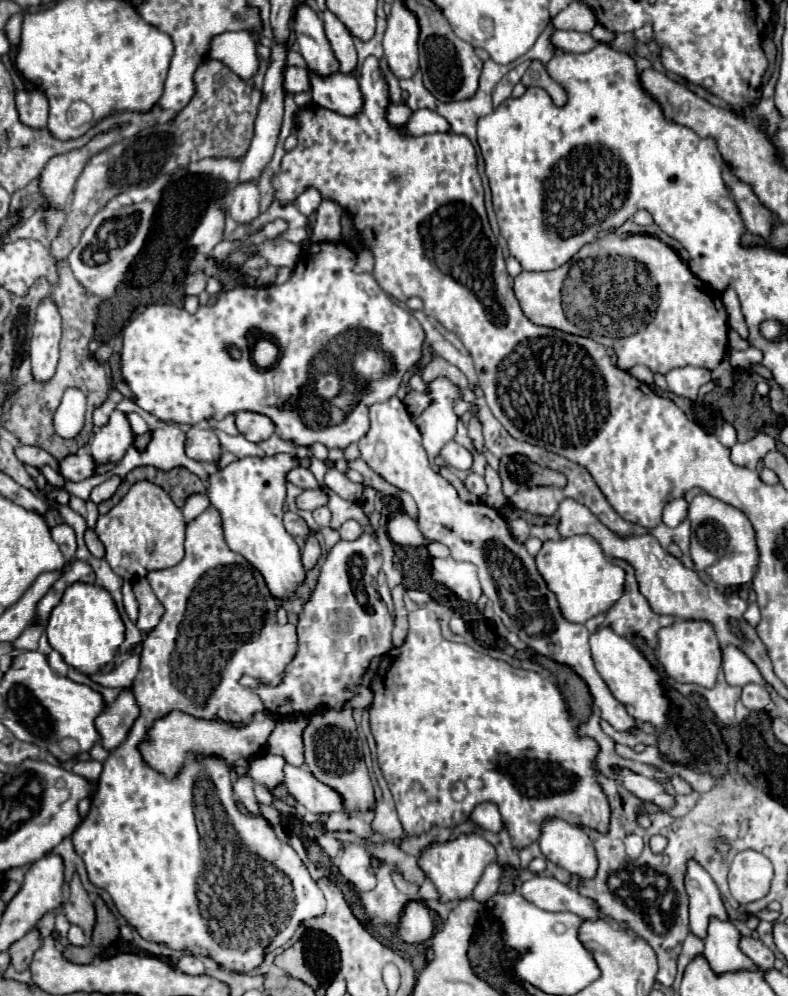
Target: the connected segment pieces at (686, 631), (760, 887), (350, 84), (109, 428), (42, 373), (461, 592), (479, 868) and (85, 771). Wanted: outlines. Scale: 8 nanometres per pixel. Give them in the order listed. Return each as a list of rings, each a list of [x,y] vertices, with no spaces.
[[[678,620],[672,626],[662,628],[658,632],[658,662],[664,666],[666,674],[674,682],[692,682],[704,688],[712,688],[716,684],[716,676],[722,662],[720,646],[716,634],[712,632],[712,626],[708,622]]]
[[[742,850],[734,856],[728,872],[728,884],[732,896],[740,904],[760,900],[768,894],[772,880],[770,860],[756,850]]]
[[[342,72],[332,74],[330,78],[318,78],[310,74],[312,98],[318,106],[338,112],[342,116],[358,116],[364,108],[364,96],[360,84],[354,76]]]
[[[120,410],[110,414],[110,422],[102,426],[90,440],[90,452],[98,464],[118,462],[124,452],[130,448],[134,432],[130,428],[128,416]]]
[[[44,300],[37,308],[33,332],[30,340],[32,376],[36,382],[48,382],[56,372],[60,342],[60,314],[52,300]]]
[[[434,558],[432,560],[432,578],[448,586],[460,600],[476,602],[482,594],[478,568],[470,562],[458,562],[454,558]]]
[[[472,832],[472,834],[460,834],[458,838],[446,842],[430,842],[422,850],[418,866],[422,868],[426,878],[436,886],[440,902],[452,902],[468,898],[474,886],[478,884],[482,872],[486,870],[486,866],[494,860],[496,860],[496,848],[488,840],[484,840],[478,832]]]
[[[76,760],[72,770],[74,770],[76,774],[88,778],[88,780],[96,780],[96,778],[100,776],[100,772],[102,772],[102,764],[96,762],[96,760],[84,760],[84,762],[82,762],[82,760]]]

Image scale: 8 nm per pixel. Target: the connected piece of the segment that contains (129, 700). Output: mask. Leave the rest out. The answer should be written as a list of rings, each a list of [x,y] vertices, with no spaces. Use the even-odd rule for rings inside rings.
[[[122,690],[118,698],[102,710],[96,718],[96,730],[100,734],[100,742],[104,750],[114,750],[124,742],[128,728],[136,720],[136,700],[132,690]]]

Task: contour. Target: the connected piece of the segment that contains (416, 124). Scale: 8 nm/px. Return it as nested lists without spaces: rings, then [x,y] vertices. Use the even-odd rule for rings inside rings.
[[[418,110],[402,126],[402,132],[410,134],[410,136],[422,136],[422,134],[432,134],[432,132],[448,132],[448,122],[432,110]]]

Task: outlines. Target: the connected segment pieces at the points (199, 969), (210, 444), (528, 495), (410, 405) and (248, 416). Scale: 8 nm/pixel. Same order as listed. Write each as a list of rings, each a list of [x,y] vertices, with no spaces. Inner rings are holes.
[[[184,954],[180,960],[178,960],[178,964],[176,964],[184,974],[204,974],[204,964],[196,958],[196,956],[192,956],[192,954]]]
[[[190,426],[186,432],[186,456],[198,462],[218,464],[220,462],[220,440],[214,430],[202,426]]]
[[[534,486],[534,488],[522,488],[512,498],[510,504],[526,510],[530,514],[540,516],[552,516],[558,510],[558,498],[552,486]]]
[[[408,392],[404,398],[404,404],[406,404],[408,412],[416,418],[428,406],[428,396],[420,394],[420,392]]]
[[[238,412],[236,414],[236,428],[248,442],[262,442],[274,434],[274,424],[266,416],[254,412]]]

